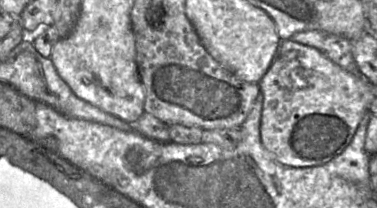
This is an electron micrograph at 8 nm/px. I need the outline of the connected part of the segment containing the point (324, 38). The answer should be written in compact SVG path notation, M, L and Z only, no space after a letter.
M320 30L297 32L292 35L291 39L318 49L344 70L361 75L353 58L352 41L349 39Z

